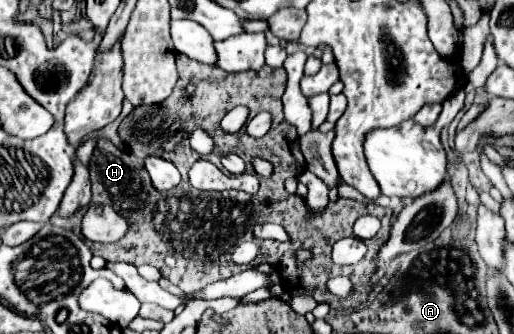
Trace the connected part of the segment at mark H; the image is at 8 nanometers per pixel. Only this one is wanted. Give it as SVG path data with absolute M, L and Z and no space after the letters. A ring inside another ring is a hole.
M178 54L176 64L178 64L180 78L178 78L178 84L174 86L170 100L164 100L158 106L150 106L150 112L142 112L140 108L136 108L132 114L128 114L122 120L120 130L118 130L120 140L122 140L120 148L114 146L106 138L98 140L98 144L94 148L94 154L90 160L92 202L94 204L110 204L122 216L128 216L130 230L128 230L128 236L117 243L102 244L85 240L84 242L91 248L93 255L101 256L108 262L124 261L134 264L134 266L152 264L162 272L164 278L168 278L172 284L176 284L182 292L200 290L206 284L212 284L216 280L232 276L234 272L268 262L274 266L274 270L280 272L282 282L284 282L284 286L288 286L290 294L312 296L316 302L330 304L332 310L350 310L350 308L358 308L362 302L366 302L368 294L372 292L372 286L376 284L374 282L374 274L378 270L376 268L376 254L380 252L382 244L386 244L386 240L390 236L392 210L380 208L376 204L364 204L364 202L356 202L356 200L348 200L348 198L338 198L336 202L330 202L326 206L326 210L322 210L320 214L314 216L314 212L310 210L310 206L306 204L304 198L286 192L284 180L288 176L298 176L304 170L304 156L300 152L296 128L292 124L288 124L284 120L284 114L282 114L282 100L280 98L282 98L284 88L286 88L286 70L264 66L258 72L248 70L248 72L228 74L216 66L208 66L208 64L190 60L188 56L182 56L182 54ZM188 84L196 86L196 92L190 96L186 96ZM238 104L244 104L250 108L248 118L254 118L262 110L272 114L272 126L264 138L252 138L244 132L244 128L236 134L226 134L224 130L220 130L220 120L224 118L224 114ZM200 120L206 120L206 132L214 138L214 144L216 144L214 152L208 156L210 162L220 164L220 158L224 154L234 152L248 162L248 170L252 170L252 166L250 166L252 156L262 156L274 164L274 174L270 178L260 178L259 191L256 196L248 196L248 206L240 206L240 204L218 204L218 206L214 206L214 204L180 204L180 194L190 194L188 192L190 188L186 186L188 184L188 170L192 168L192 164L198 158L202 158L198 152L194 152L190 148L190 134L196 128L200 128L200 124L202 124ZM148 156L166 158L180 170L182 182L174 188L174 194L172 192L158 192L152 186L150 176L144 168L144 160ZM368 212L372 216L380 218L382 228L376 234L376 238L364 240L364 244L368 246L368 254L356 266L350 266L348 272L346 270L340 272L340 274L352 274L354 284L362 284L362 280L364 280L364 286L356 286L354 294L350 298L342 300L342 298L332 296L326 288L328 278L332 278L338 272L332 258L330 258L332 244L346 238L346 236L352 236L354 222ZM264 222L280 224L288 232L289 239L286 242L266 240L264 246L260 246L258 256L252 260L252 264L238 266L232 260L234 248L238 244L242 244L244 236L252 236L250 230L254 224L264 224ZM313 247L314 258L312 260L308 260L306 264L296 262L294 252L305 248L312 252ZM168 254L172 254L176 258L174 270L164 266L164 258Z

